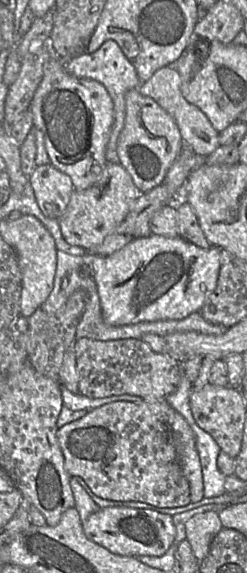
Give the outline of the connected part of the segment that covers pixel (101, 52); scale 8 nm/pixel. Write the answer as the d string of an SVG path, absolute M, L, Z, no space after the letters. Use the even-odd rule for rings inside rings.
M107 40L93 53L81 52L70 58L65 69L75 77L95 80L106 88L113 104L114 120L105 148L105 159L107 163L119 163L117 140L125 119L125 95L130 89L137 88L141 83L134 66L115 41Z

